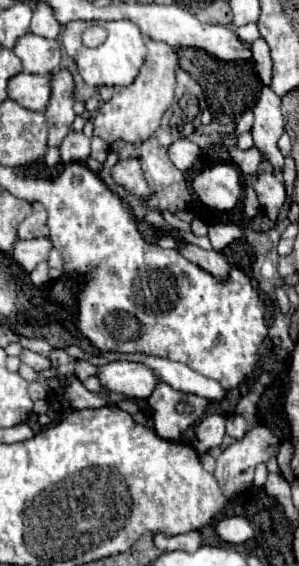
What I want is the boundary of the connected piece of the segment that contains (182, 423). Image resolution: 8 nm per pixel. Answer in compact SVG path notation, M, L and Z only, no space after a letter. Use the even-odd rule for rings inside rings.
M160 383L148 397L154 429L162 439L180 439L182 431L202 417L206 405L208 399L174 391L166 383Z

